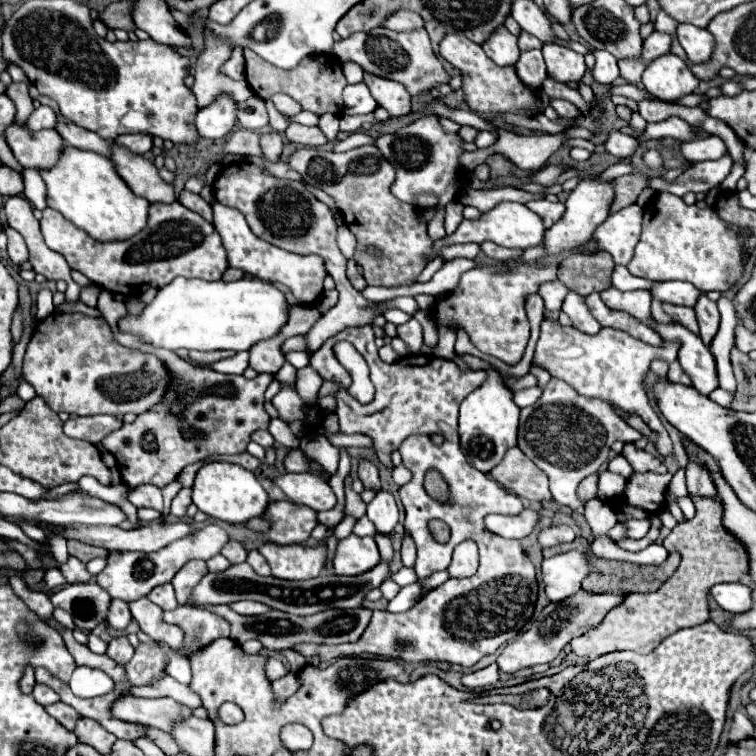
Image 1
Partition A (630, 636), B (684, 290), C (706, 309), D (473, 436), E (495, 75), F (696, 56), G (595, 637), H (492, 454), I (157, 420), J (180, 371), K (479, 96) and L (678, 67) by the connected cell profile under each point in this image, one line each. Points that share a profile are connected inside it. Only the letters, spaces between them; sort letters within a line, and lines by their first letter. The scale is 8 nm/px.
A G
B
C
D H
E K
F
I J
L

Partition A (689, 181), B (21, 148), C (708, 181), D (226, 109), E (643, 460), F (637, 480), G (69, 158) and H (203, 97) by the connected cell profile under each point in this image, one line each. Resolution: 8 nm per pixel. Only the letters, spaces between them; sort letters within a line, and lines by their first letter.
A C
B
D
E
F
G
H

